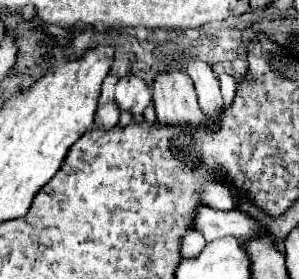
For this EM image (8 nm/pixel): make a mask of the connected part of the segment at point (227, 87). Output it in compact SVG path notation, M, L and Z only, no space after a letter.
M226 73L218 75L218 79L220 79L220 87L222 87L224 105L230 105L232 97L234 97L234 91L236 91L236 81L234 81L234 77L230 77L230 75L226 75Z

